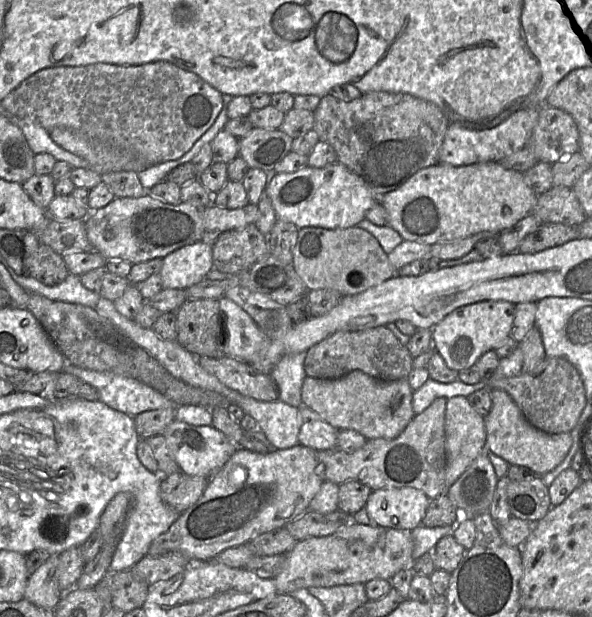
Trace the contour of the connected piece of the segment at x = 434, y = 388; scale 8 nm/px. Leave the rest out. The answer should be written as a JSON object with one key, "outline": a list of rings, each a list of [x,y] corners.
{"outline":[[[429,378],[420,388],[413,391],[413,412],[415,415],[423,412],[436,398],[467,397],[471,393],[485,387],[487,387],[486,383],[482,381],[476,384],[465,384],[457,379],[451,383],[440,383]]]}

